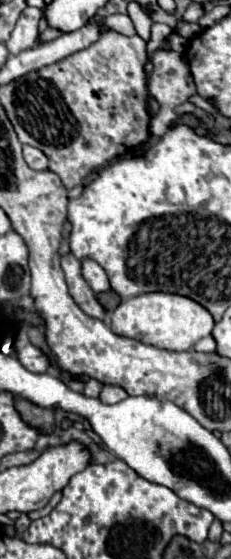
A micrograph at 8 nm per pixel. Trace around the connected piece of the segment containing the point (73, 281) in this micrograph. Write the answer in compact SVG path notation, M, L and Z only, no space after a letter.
M64 254L62 256L62 270L66 276L66 284L68 284L68 292L74 298L74 302L88 314L94 318L104 318L104 308L98 304L98 300L94 298L90 286L86 284L86 280L82 278L82 270L80 270L80 260L76 260L72 254Z

